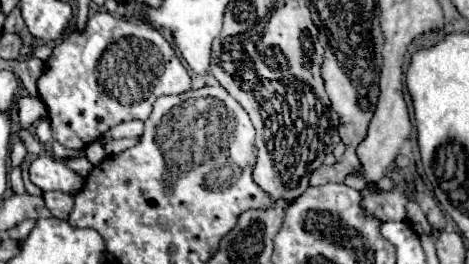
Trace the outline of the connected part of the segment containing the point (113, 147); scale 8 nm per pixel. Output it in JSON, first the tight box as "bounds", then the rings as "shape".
{"bounds":[104,139,138,155],"shape":[[[110,139],[110,141],[104,143],[104,151],[106,151],[108,155],[116,155],[116,153],[132,147],[136,141],[138,141],[138,139]]]}

